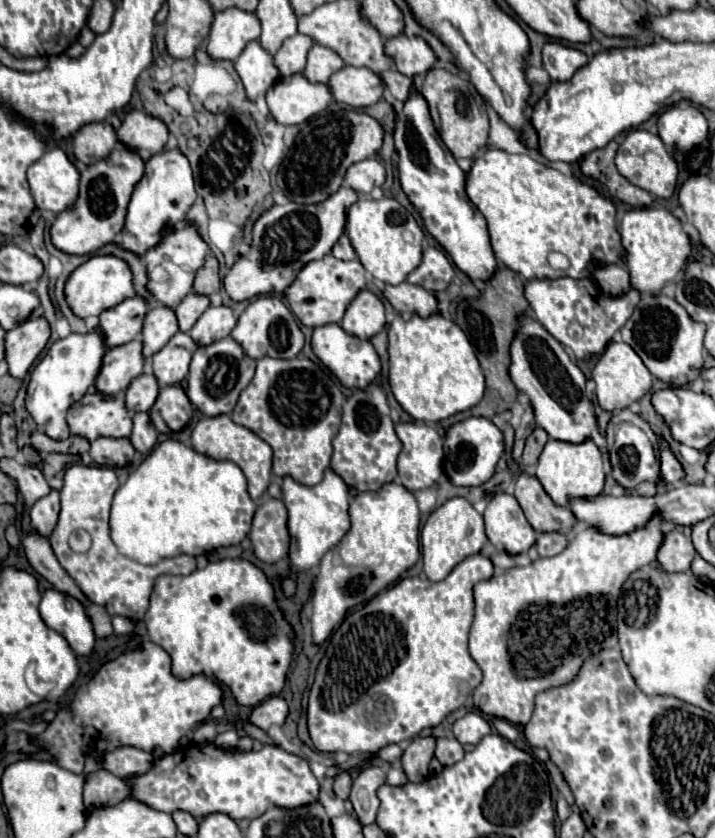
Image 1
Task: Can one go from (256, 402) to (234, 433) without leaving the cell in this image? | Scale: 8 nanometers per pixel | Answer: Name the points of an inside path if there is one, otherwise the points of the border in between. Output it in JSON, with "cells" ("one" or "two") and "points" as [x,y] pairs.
{"cells":"two","points":[[230,415],[236,424],[252,430],[254,434],[257,434],[262,440],[270,444],[273,450],[274,477]]}

